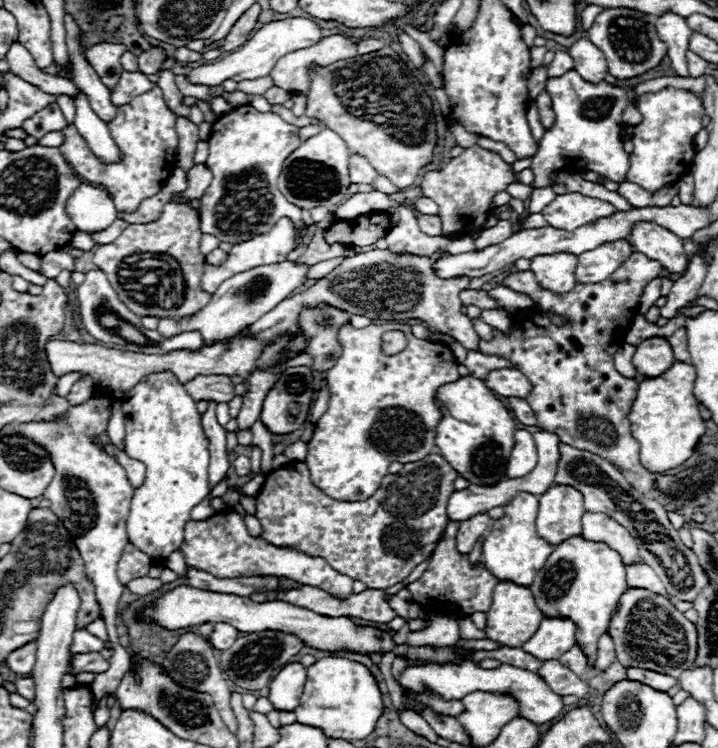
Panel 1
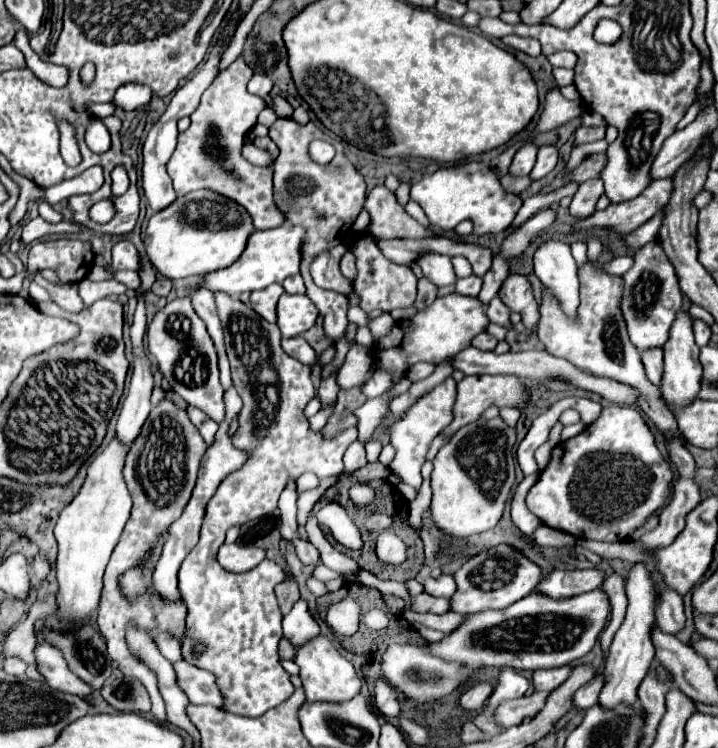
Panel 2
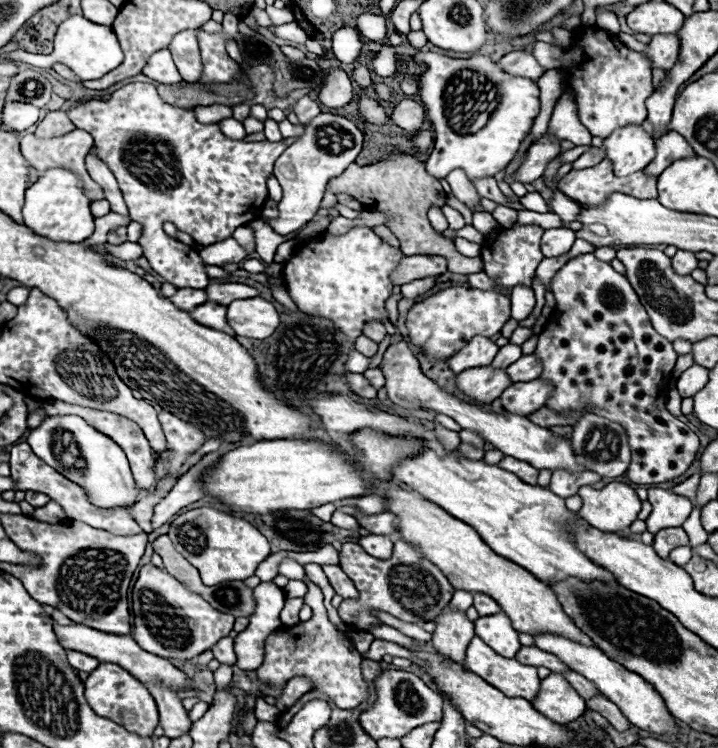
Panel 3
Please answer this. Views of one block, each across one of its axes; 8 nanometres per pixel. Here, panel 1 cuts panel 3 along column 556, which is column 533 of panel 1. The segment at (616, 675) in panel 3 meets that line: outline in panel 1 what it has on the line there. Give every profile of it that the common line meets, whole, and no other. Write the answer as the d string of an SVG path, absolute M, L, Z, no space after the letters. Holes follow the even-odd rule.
M544 618L536 634L522 646L522 650L542 662L548 662L548 660L558 660L574 644L576 644L574 622L558 620L558 618Z

